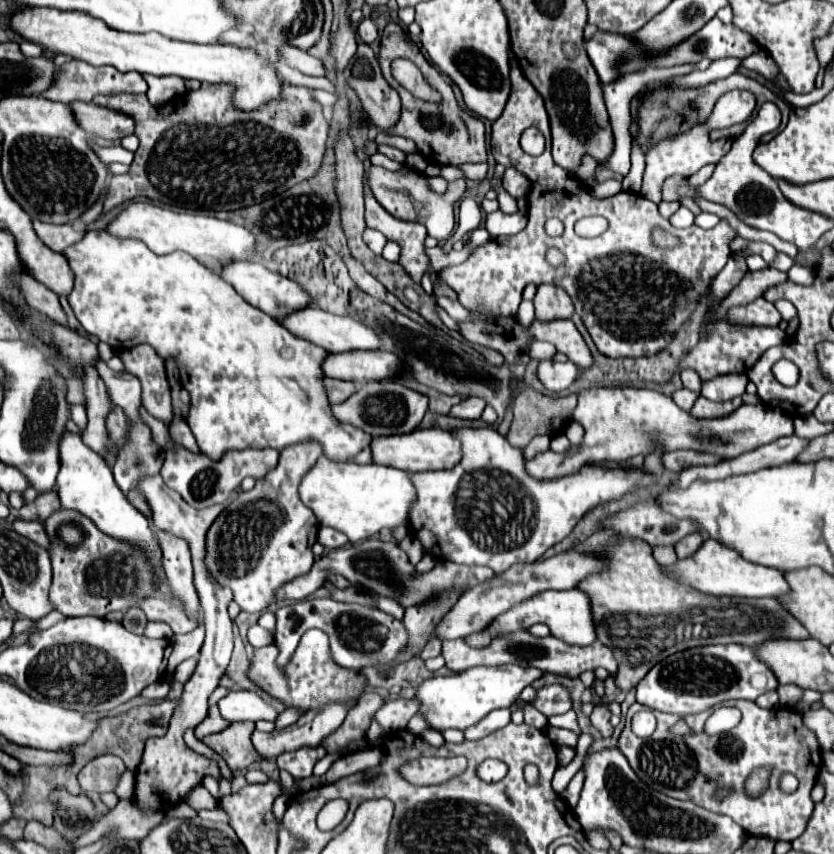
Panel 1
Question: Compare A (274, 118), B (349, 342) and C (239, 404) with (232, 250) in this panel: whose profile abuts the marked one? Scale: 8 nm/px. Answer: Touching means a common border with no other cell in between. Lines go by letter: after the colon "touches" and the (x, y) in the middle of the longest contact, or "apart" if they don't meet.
A: touches (169, 204)
B: apart
C: touches (164, 254)

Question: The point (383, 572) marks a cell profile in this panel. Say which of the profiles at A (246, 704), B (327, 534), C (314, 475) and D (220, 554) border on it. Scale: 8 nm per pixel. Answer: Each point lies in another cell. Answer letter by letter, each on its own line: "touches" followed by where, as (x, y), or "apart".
A: apart
B: touches (336, 548)
C: touches (362, 540)
D: touches (292, 580)

